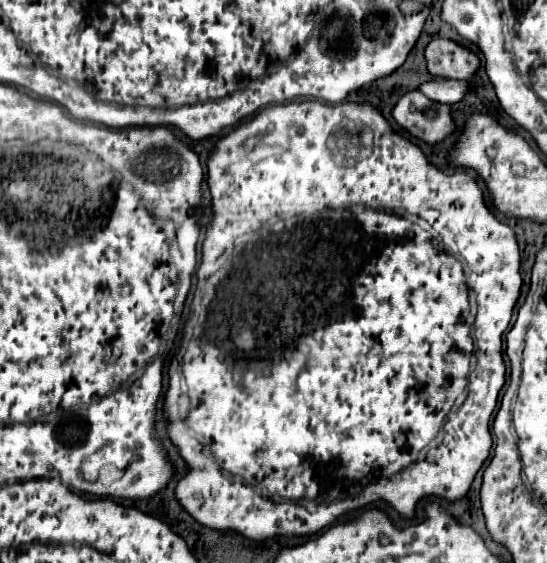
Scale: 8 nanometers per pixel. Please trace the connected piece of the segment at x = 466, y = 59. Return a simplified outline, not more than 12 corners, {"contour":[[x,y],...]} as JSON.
{"contour":[[450,39],[430,41],[432,75],[470,79],[480,67],[474,51]]}

